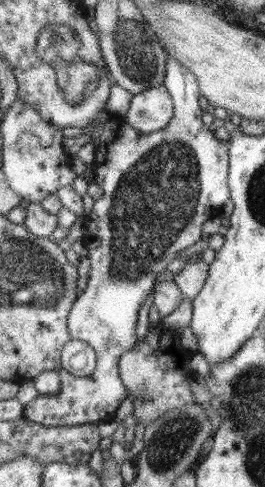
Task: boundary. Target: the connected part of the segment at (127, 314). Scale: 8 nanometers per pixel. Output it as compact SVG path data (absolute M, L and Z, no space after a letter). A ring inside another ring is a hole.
M168 53L165 66L163 86L173 101L173 117L164 129L152 134L138 133L122 118L109 116L90 135L95 149L93 181L103 192L85 216L83 241L90 261L90 278L68 314L67 331L71 339L92 347L97 358L95 371L90 376L77 377L59 368L60 391L56 395L40 394L38 399L26 404L23 415L27 421L58 427L114 419L120 403L128 397L126 386L120 380L120 357L138 345L136 329L139 309L154 289L156 276L166 271L168 263L181 257L187 247L201 240L204 222L218 216L222 205L230 199L227 182L229 147L227 142L216 138L202 121L204 111L198 104L201 93L197 77Z

